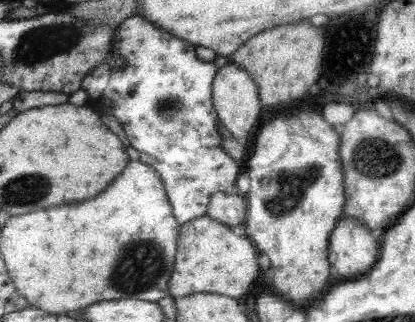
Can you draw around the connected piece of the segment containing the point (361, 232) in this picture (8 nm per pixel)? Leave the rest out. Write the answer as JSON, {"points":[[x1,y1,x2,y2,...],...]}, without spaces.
{"points":[[356,218,339,219,328,244,328,259,337,280,359,278,373,268,379,256,379,242,373,234]]}

